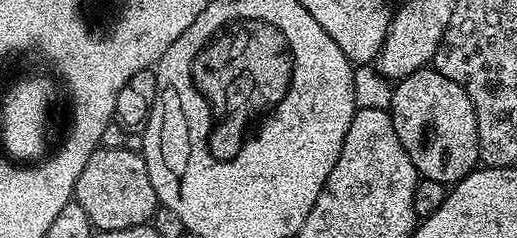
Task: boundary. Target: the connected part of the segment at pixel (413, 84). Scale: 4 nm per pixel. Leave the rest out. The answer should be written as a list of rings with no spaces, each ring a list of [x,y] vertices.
[[[433,66],[409,74],[391,89],[391,121],[405,154],[425,180],[454,186],[479,164],[477,118],[469,94],[453,78],[445,78]]]

